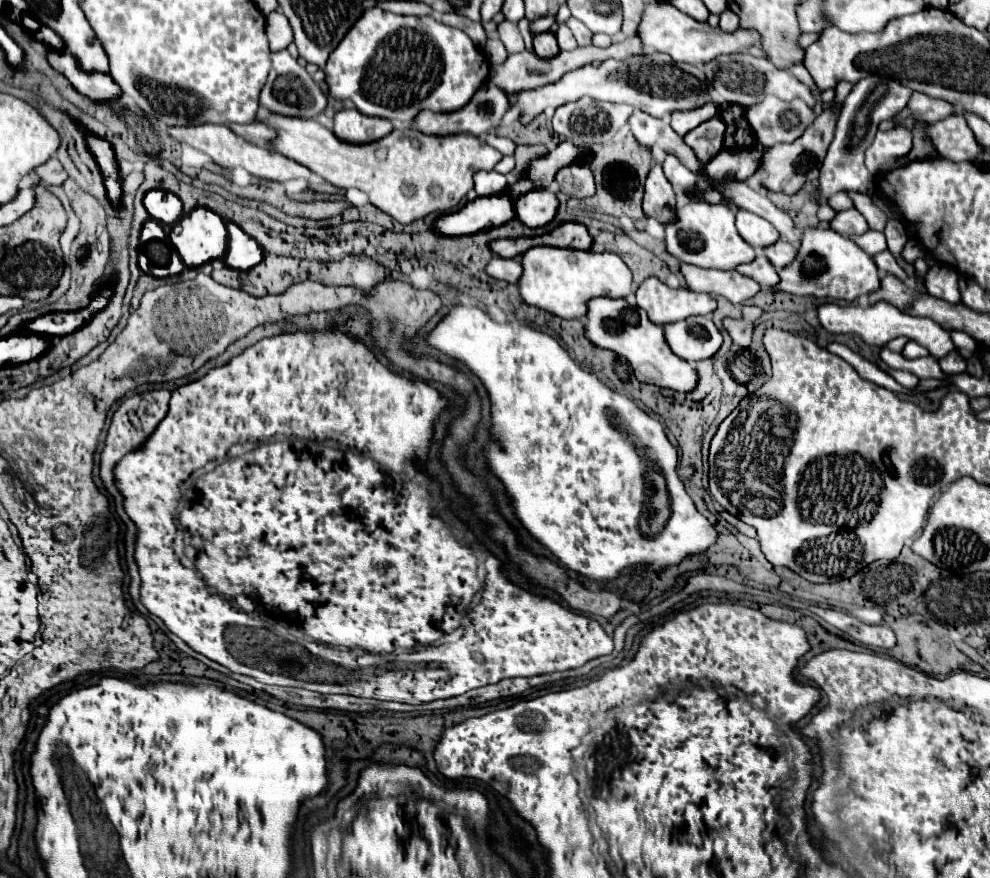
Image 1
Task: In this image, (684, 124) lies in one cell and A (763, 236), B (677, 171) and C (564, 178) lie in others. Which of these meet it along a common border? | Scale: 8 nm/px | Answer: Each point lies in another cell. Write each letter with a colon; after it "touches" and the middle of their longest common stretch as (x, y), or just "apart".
A: apart
B: apart
C: apart

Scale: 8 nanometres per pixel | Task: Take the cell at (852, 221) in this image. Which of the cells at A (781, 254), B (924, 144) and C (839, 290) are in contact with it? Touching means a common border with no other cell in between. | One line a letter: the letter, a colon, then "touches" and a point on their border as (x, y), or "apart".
A: apart
B: apart
C: touches (839, 233)

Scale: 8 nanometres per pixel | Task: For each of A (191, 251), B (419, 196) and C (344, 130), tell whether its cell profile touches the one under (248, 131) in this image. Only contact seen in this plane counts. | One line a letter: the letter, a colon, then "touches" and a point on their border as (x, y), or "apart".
A: apart
B: touches (269, 127)
C: apart

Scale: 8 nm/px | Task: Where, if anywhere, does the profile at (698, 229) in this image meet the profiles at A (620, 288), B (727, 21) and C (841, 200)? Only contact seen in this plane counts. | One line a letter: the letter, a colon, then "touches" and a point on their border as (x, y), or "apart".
A: apart
B: apart
C: apart

